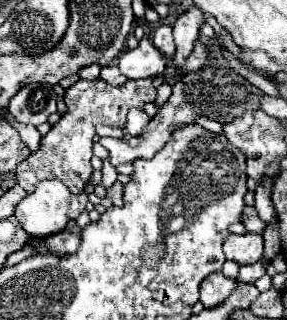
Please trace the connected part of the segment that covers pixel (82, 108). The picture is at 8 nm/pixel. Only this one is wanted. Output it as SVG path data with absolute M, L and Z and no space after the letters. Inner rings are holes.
M103 79L93 81L77 81L65 91L65 103L67 113L53 125L53 129L41 139L41 149L31 153L23 163L17 165L17 183L27 191L33 193L35 185L45 179L59 179L67 185L71 193L83 193L85 183L91 179L93 167L91 167L91 147L93 147L93 135L95 125L103 123L109 127L123 129L125 119L131 107L143 107L149 101L155 101L155 87L151 83L153 79L137 79L127 81L121 87L111 87Z

